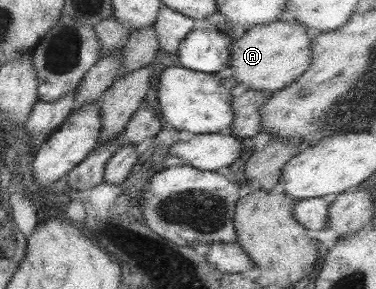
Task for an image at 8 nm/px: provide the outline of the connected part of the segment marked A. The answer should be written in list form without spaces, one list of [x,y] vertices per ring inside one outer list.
[[[287,18],[251,26],[229,47],[229,66],[233,67],[230,83],[244,84],[247,90],[268,93],[287,87],[309,67],[311,40],[299,22]]]

